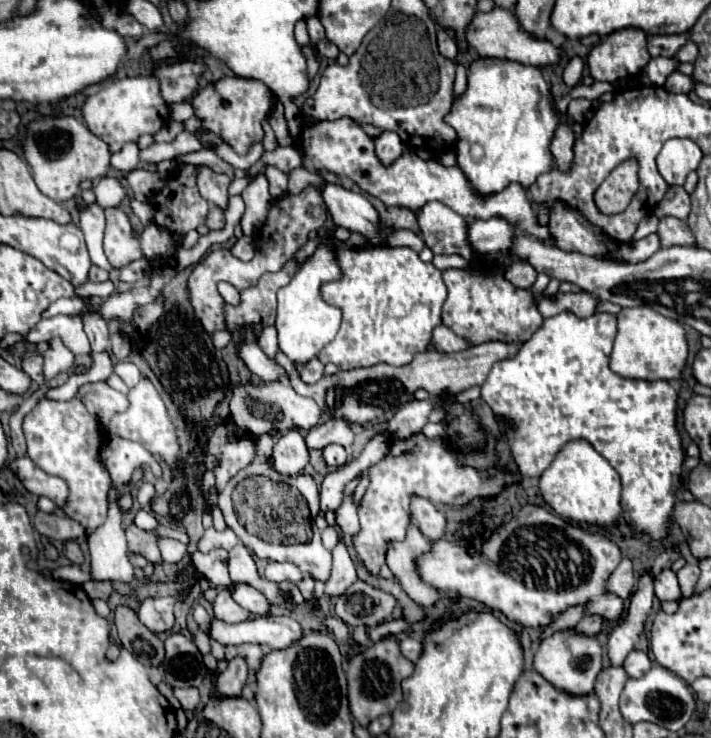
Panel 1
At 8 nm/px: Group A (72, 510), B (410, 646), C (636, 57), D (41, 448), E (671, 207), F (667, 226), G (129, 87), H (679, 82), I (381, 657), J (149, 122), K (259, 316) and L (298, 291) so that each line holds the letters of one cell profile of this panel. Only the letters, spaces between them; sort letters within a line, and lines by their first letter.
A D
B
C
E
F
G J
H
I
K
L

